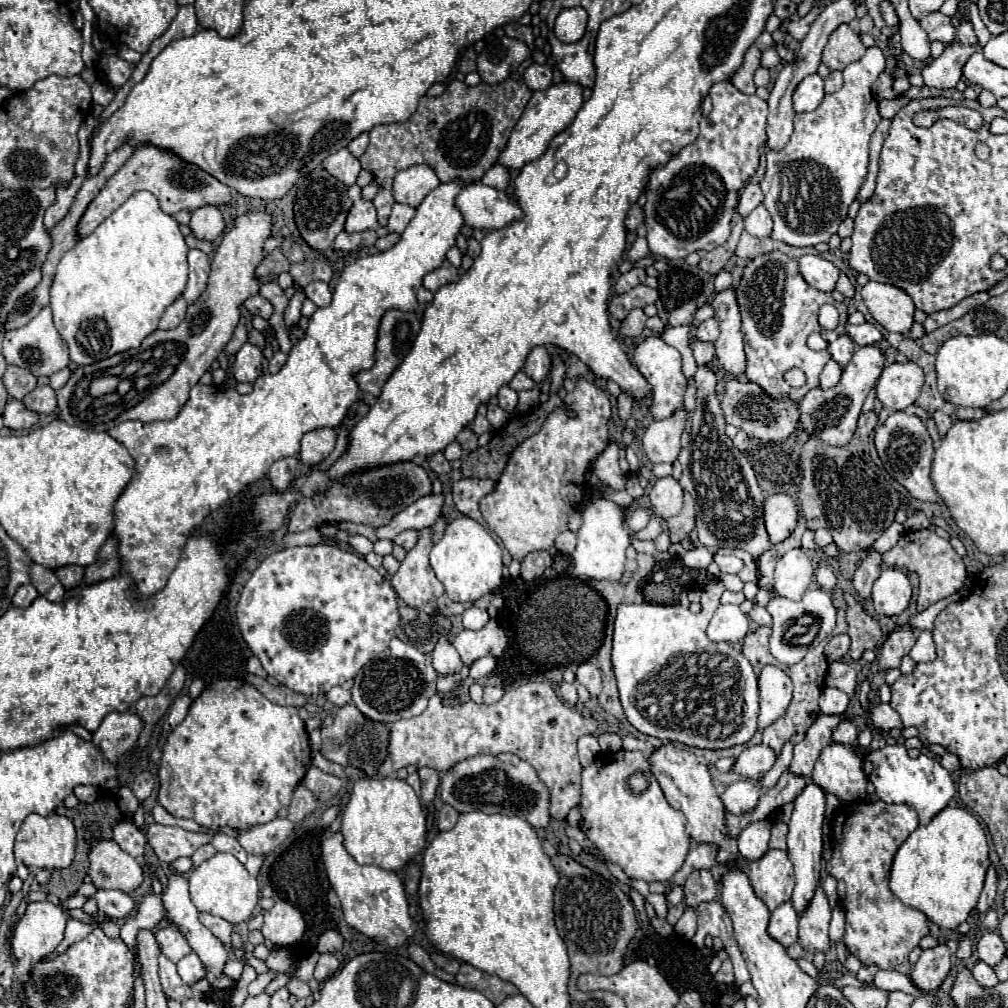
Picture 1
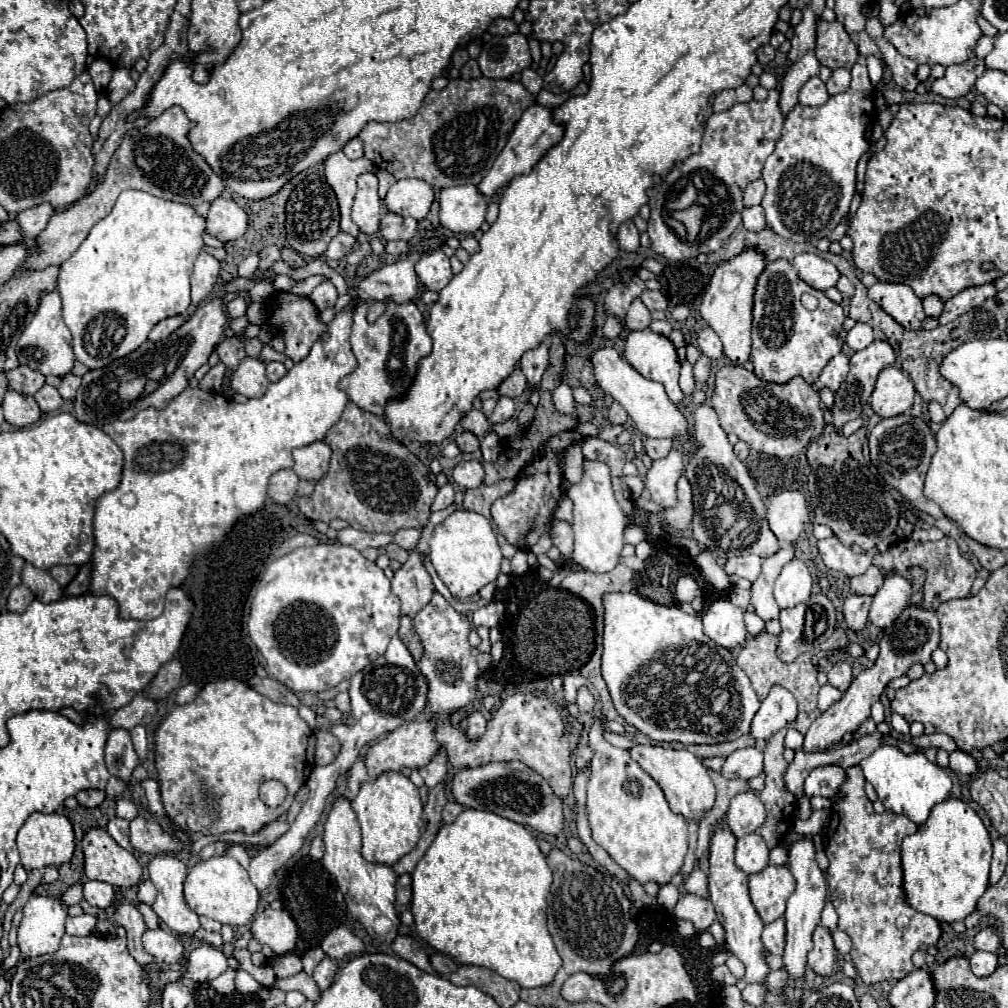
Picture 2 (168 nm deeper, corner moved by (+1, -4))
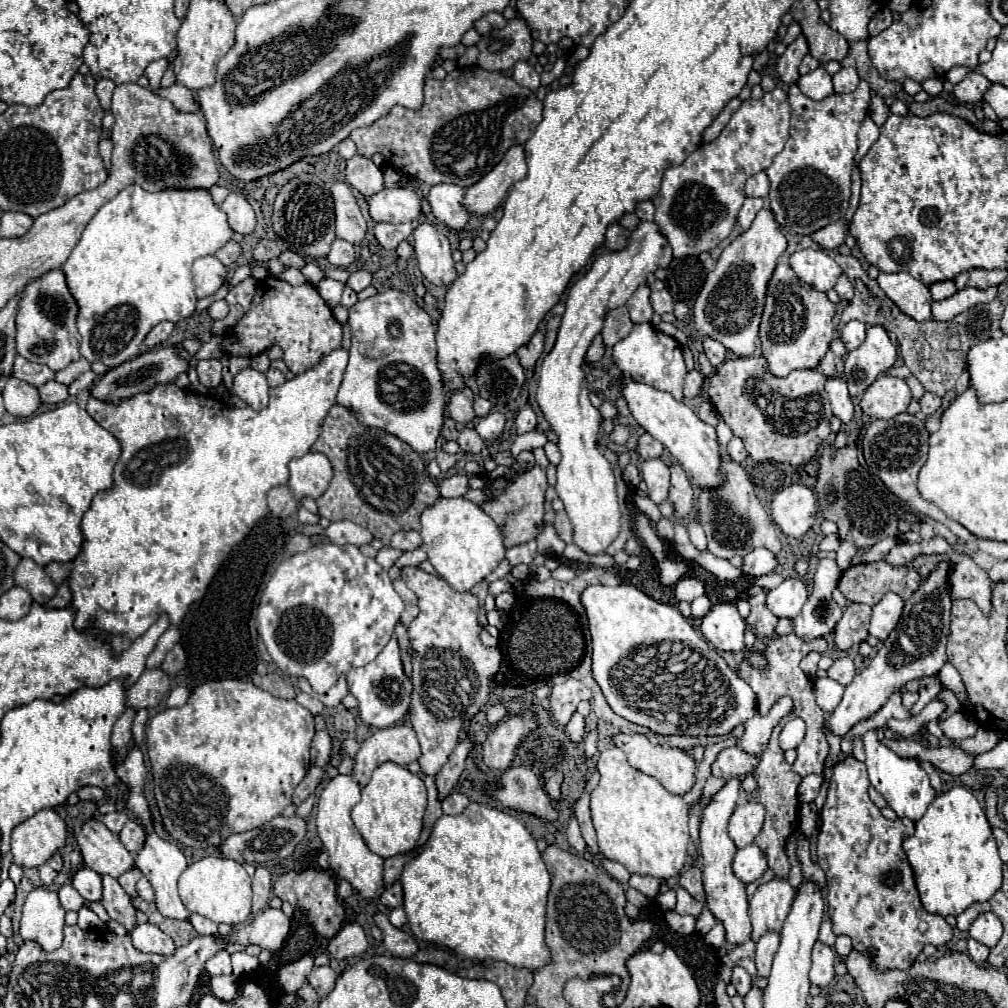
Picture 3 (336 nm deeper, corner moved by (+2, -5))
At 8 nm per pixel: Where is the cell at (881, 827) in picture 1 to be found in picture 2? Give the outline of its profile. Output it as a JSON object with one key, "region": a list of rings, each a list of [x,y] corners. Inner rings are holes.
{"region":[[[859,765],[849,767],[845,771],[843,787],[839,787],[839,795],[831,797],[831,811],[835,813],[831,817],[827,833],[827,859],[829,869],[825,873],[827,885],[829,885],[829,901],[833,903],[837,915],[839,915],[839,929],[845,931],[851,941],[851,959],[857,967],[859,977],[871,985],[879,981],[899,981],[905,975],[913,971],[911,957],[915,951],[925,951],[929,945],[935,945],[941,937],[941,925],[937,919],[919,913],[905,901],[903,891],[903,869],[901,869],[901,841],[903,837],[917,831],[917,825],[907,819],[905,815],[895,815],[891,811],[885,811],[883,815],[873,811],[873,803],[865,795],[865,777]]]}

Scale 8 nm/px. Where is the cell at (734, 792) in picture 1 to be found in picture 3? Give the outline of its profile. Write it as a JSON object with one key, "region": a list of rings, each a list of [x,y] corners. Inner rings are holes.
{"region":[[[744,802],[734,810],[728,824],[728,834],[738,848],[744,848],[746,844],[754,842],[756,834],[762,830],[764,816],[766,808],[758,802]]]}

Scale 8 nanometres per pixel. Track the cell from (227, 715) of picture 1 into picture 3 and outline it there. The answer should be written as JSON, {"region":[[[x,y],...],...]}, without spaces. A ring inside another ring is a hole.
{"region":[[[212,680],[198,686],[180,708],[158,712],[146,730],[154,794],[170,836],[192,848],[218,846],[234,832],[258,828],[280,816],[290,804],[294,788],[310,768],[314,716],[296,700],[274,698],[248,680]]]}

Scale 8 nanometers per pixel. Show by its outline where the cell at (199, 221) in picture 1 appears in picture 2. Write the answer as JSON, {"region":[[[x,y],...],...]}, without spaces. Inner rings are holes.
{"region":[[[219,197],[211,203],[209,215],[207,215],[209,235],[219,237],[221,241],[233,241],[243,237],[247,227],[249,227],[249,217],[235,201]]]}

